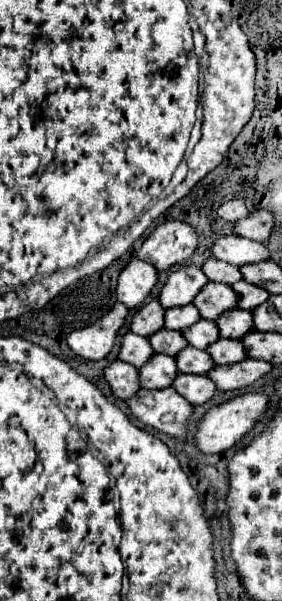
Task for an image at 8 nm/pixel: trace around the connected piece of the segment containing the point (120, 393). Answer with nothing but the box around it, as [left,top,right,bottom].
[104,359,140,399]

